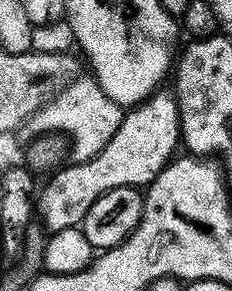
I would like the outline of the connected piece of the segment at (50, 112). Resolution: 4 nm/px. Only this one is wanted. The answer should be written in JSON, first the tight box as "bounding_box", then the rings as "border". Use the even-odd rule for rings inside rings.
{"bounding_box":[28,77,123,163],"border":[[[77,77],[62,87],[29,118],[28,128],[30,127],[31,131],[29,134],[35,137],[46,132],[58,132],[66,136],[69,140],[69,158],[73,162],[83,163],[96,157],[96,153],[100,153],[100,149],[108,145],[116,129],[120,129],[123,114],[123,108],[108,98],[104,89],[100,89],[97,79]]]}

